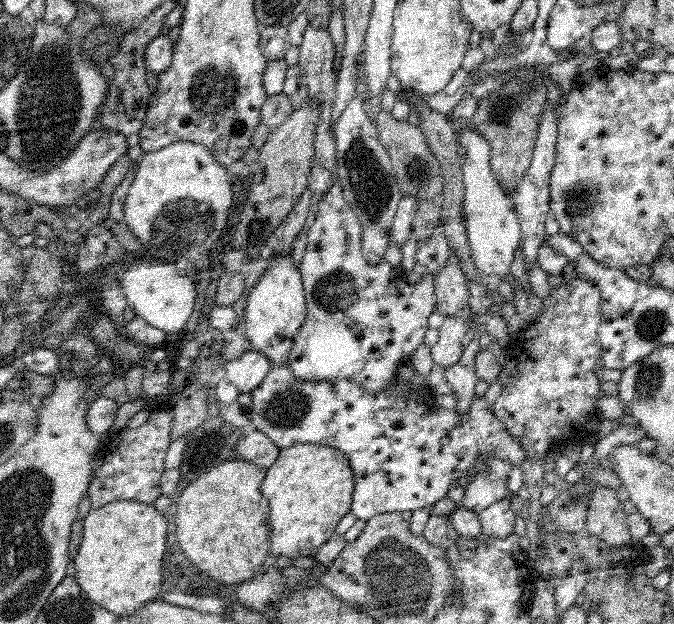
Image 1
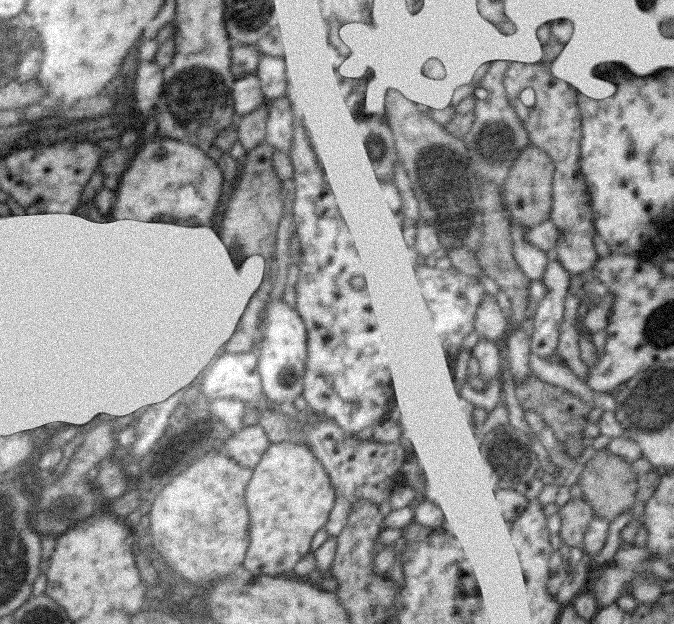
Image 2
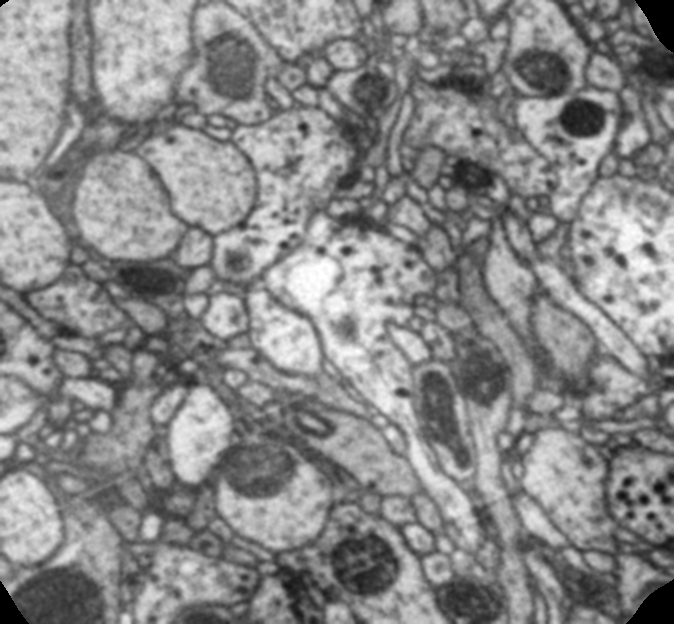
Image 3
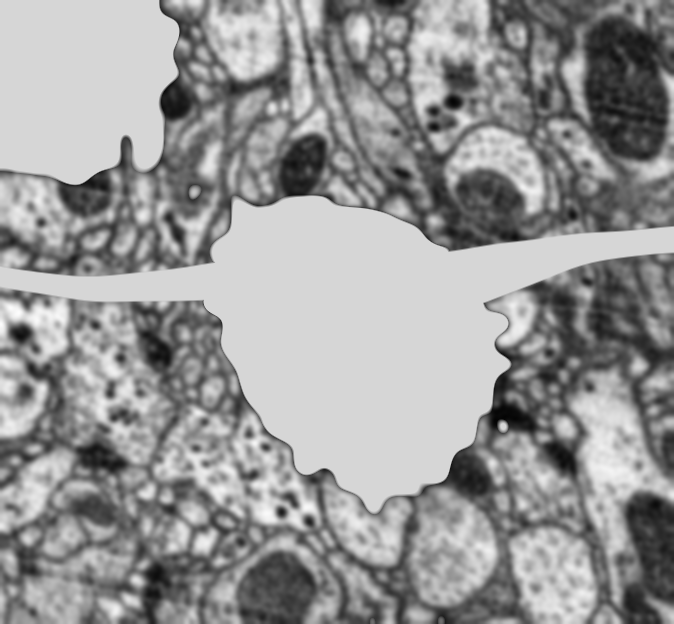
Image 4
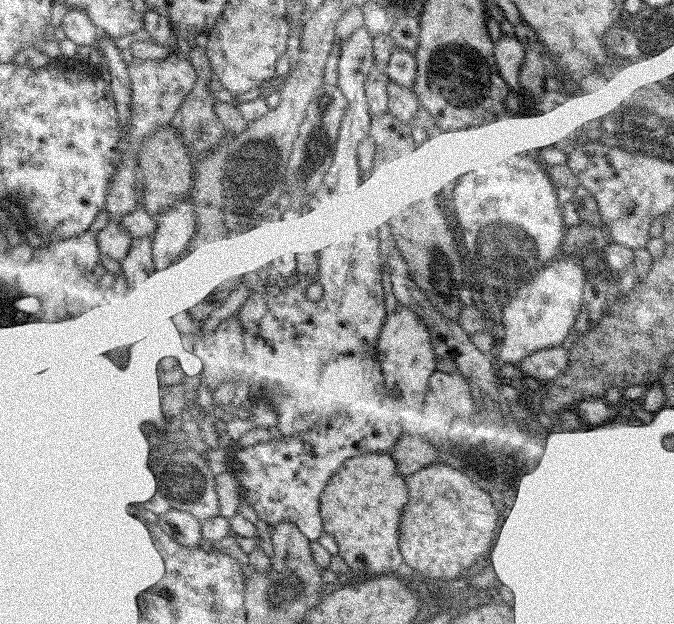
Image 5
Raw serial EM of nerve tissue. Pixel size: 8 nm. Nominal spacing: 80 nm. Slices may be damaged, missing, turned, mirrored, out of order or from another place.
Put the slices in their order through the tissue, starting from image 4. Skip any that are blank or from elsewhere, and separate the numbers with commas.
4, 1, 3, 5, 2

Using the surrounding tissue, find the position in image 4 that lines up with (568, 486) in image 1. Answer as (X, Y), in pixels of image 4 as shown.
(106, 499)

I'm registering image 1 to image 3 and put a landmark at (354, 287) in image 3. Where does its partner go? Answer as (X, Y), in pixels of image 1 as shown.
(366, 322)

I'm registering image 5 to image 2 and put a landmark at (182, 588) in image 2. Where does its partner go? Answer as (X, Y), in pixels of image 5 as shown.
(459, 582)

